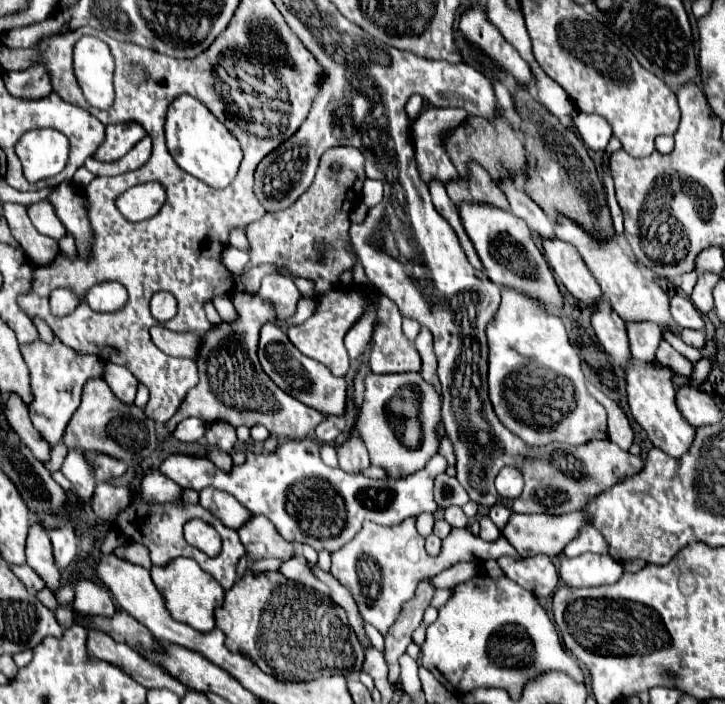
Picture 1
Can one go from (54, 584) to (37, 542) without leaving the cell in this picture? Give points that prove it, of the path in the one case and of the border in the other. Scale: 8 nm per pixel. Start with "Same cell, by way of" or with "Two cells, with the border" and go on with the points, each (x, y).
Same cell, by way of (41, 565)

